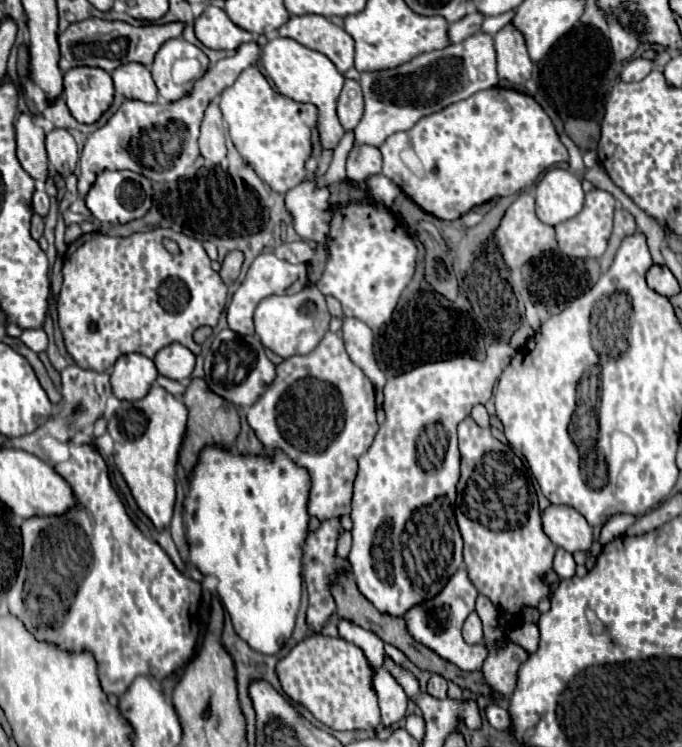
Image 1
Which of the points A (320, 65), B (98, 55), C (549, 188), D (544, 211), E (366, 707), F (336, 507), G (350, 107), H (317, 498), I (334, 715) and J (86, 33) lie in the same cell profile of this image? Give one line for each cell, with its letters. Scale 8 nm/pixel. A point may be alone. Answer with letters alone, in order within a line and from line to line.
A
B J
C D
E I
F H
G

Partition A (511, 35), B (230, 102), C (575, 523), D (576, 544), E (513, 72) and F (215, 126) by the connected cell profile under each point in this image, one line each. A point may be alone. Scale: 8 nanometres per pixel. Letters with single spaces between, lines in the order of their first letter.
A E
B
C D
F

